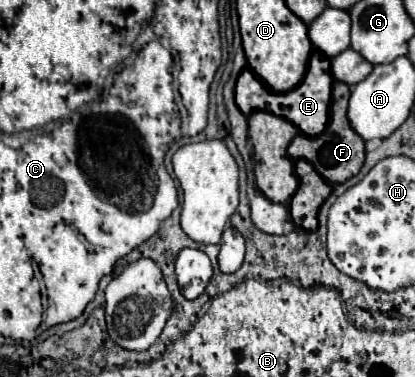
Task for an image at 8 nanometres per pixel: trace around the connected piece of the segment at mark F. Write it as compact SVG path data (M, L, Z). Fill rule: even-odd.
M345 82L333 84L333 104L331 104L331 120L323 134L317 138L305 138L305 134L297 134L293 142L289 144L289 156L293 160L307 160L315 166L315 170L331 184L341 184L347 178L355 176L365 160L365 142L351 130L351 124L347 122L347 102L351 96L351 88Z

